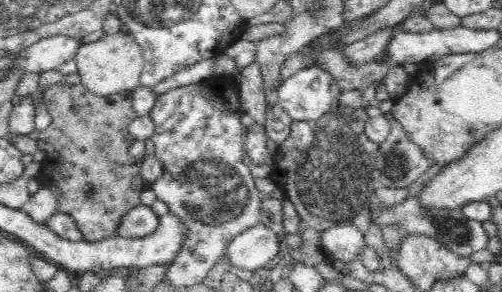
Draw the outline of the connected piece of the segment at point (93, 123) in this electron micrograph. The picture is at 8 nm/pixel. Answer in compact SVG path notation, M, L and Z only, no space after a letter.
M64 81L56 83L56 85L52 85L52 87L48 87L48 89L44 91L44 105L48 107L48 112L52 115L53 121L45 131L39 132L38 147L44 150L45 155L48 156L48 159L46 159L46 165L48 165L48 167L46 167L46 171L42 171L42 175L44 175L44 181L48 181L48 186L58 194L58 211L72 217L72 220L76 222L77 228L83 233L83 239L87 242L96 242L116 236L122 217L124 217L129 210L132 210L133 207L140 205L140 193L151 191L151 183L145 181L140 176L141 173L139 169L141 168L142 159L134 158L128 151L129 146L134 141L134 138L128 134L128 125L130 125L130 121L136 119L136 115L132 112L132 97L133 91L130 90L108 96L100 96L88 90L83 84L68 85L68 83Z

